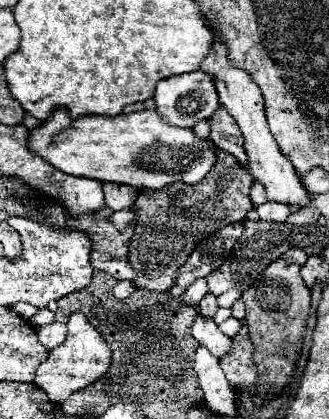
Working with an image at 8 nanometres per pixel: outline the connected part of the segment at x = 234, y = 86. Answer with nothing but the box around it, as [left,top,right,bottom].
[202,40,312,210]

